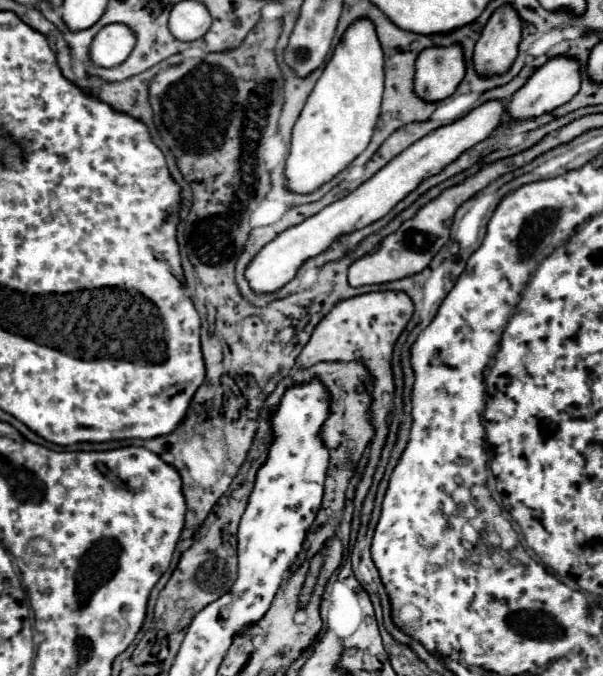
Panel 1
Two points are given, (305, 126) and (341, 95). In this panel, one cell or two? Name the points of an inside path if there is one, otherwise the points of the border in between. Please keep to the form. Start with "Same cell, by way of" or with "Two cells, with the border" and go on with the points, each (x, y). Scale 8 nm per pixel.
Same cell, by way of (328, 119)

